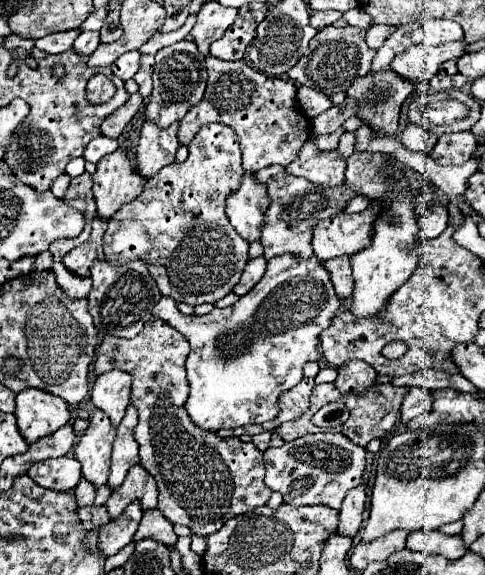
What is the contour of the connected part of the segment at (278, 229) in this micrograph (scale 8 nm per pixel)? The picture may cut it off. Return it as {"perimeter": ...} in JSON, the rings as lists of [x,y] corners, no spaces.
{"perimeter":[[[269,165],[261,171],[257,171],[257,181],[267,185],[267,193],[269,193],[269,201],[271,201],[269,209],[265,211],[265,223],[261,227],[261,245],[263,245],[265,259],[273,259],[273,257],[285,255],[285,253],[309,259],[313,255],[311,227],[317,221],[343,211],[345,203],[357,195],[347,185],[329,187],[329,189],[313,185],[313,183],[305,181],[303,177],[293,177],[281,165]]]}

